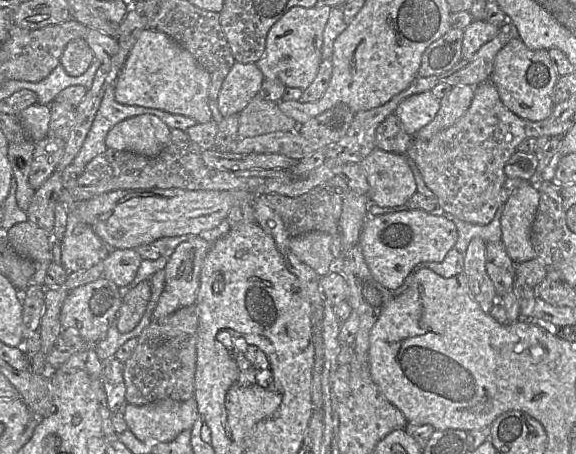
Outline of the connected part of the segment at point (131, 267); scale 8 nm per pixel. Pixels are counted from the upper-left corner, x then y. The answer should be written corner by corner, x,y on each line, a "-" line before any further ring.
113,249
103,261
103,276
118,288
133,281
141,264
141,257
135,249

